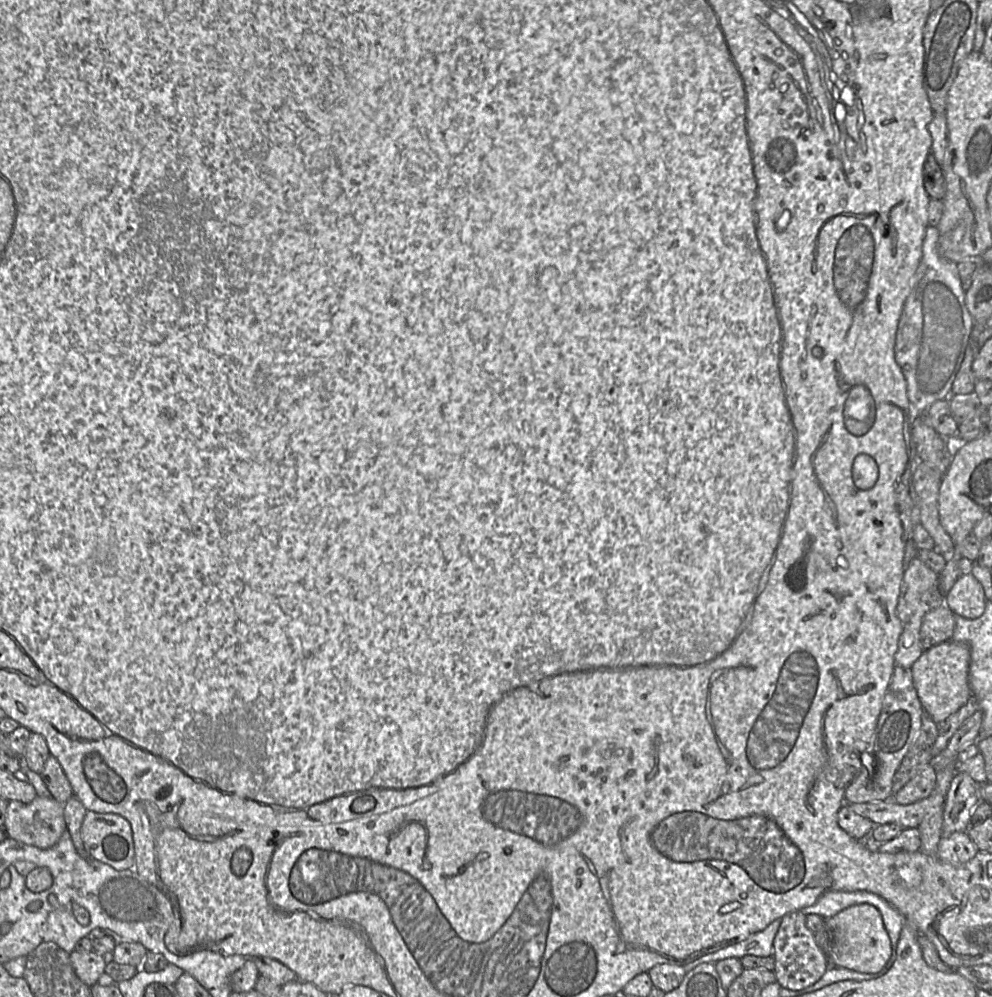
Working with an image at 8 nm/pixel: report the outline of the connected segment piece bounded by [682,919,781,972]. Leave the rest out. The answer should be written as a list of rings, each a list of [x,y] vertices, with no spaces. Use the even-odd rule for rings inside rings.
[[[776,919],[770,923],[765,929],[751,935],[746,940],[721,949],[717,952],[707,954],[701,958],[698,958],[684,966],[682,966],[686,972],[694,969],[702,963],[716,963],[718,961],[727,958],[741,959],[746,955],[753,955],[758,957],[773,956],[773,942],[777,934],[781,919]]]

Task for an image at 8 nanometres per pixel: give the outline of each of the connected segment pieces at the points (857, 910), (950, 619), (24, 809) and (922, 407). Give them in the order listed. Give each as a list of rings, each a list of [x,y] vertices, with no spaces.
[[[858,904],[824,919],[831,934],[829,965],[860,973],[877,973],[891,957],[892,947],[879,910],[870,904]]]
[[[943,604],[927,612],[920,628],[920,642],[924,650],[952,640],[955,628],[955,614]]]
[[[53,796],[36,798],[31,803],[10,800],[7,807],[6,820],[3,826],[7,837],[41,849],[54,846],[67,829],[64,817],[64,804]]]
[[[928,226],[922,258],[902,309],[894,346],[895,360],[907,382],[909,401],[920,413],[926,413],[935,401],[948,399],[952,394],[952,384],[975,323],[965,303],[957,264],[939,255],[938,239],[938,228]]]

